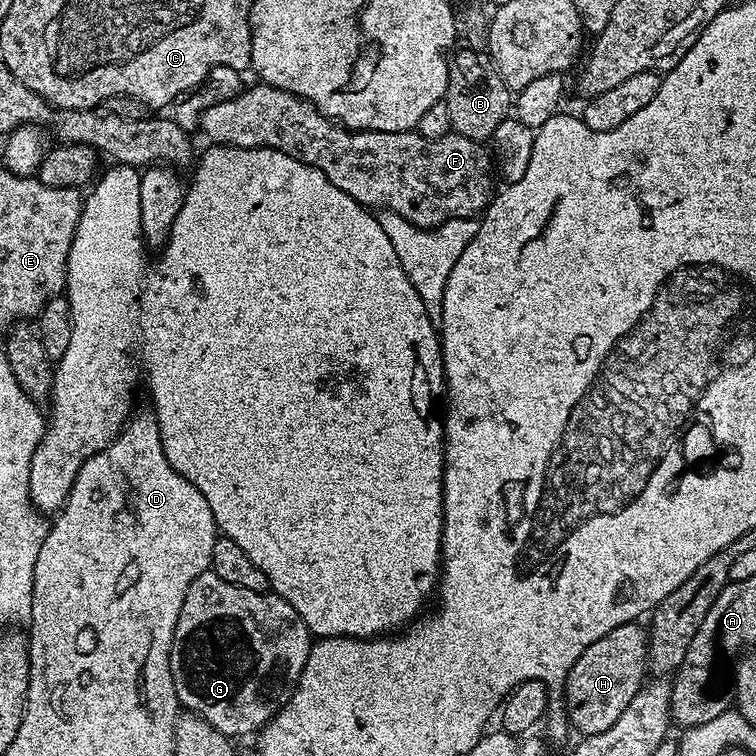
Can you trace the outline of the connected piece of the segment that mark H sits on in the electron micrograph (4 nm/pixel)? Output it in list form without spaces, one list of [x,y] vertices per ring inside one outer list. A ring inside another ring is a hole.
[[[639,623],[623,624],[610,634],[602,634],[598,642],[582,650],[582,658],[574,662],[565,682],[565,706],[568,723],[584,736],[602,734],[618,722],[618,714],[634,702],[649,675],[648,634]],[[645,675],[645,676],[644,676]]]

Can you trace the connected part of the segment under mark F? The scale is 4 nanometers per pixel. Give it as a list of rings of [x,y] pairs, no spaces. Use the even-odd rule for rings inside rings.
[[[256,82],[253,88],[252,85],[245,87],[243,92],[230,98],[230,102],[218,102],[218,106],[210,106],[210,110],[206,110],[200,119],[200,128],[216,146],[269,148],[290,154],[290,158],[298,158],[298,162],[306,162],[306,166],[322,170],[322,174],[326,174],[326,178],[330,178],[330,182],[334,182],[338,190],[346,190],[350,198],[354,198],[365,208],[402,214],[406,222],[419,228],[437,228],[447,220],[479,217],[494,195],[494,160],[488,157],[485,145],[479,140],[471,140],[454,131],[437,140],[422,138],[415,130],[353,132],[351,128],[329,120],[309,100],[263,82]]]

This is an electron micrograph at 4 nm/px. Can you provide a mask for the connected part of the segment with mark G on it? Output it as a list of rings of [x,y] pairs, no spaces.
[[[210,570],[203,572],[190,582],[174,630],[170,670],[176,697],[189,713],[203,716],[222,734],[239,738],[259,733],[292,696],[313,643],[314,637],[298,610],[275,592],[242,590],[242,586],[230,586]]]

